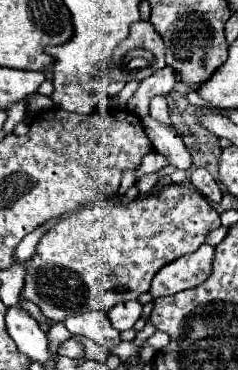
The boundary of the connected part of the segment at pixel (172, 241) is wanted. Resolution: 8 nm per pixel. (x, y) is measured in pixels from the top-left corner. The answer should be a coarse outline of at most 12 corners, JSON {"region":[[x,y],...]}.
{"region":[[193,186],[61,218],[21,298],[63,322],[149,292],[221,226]]}

